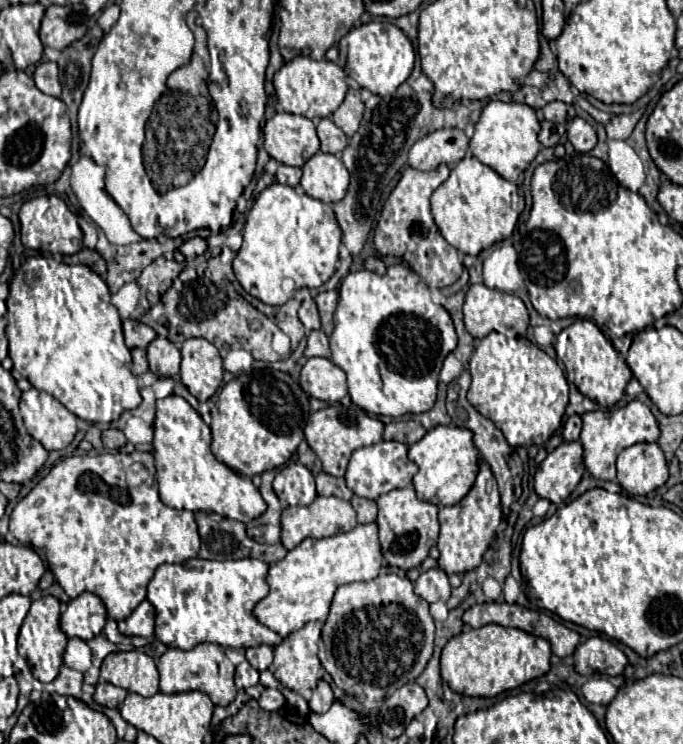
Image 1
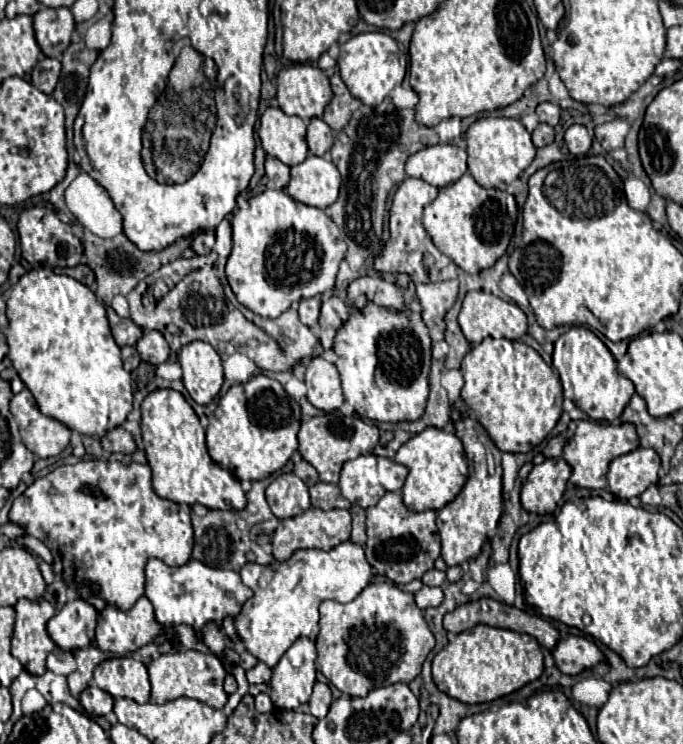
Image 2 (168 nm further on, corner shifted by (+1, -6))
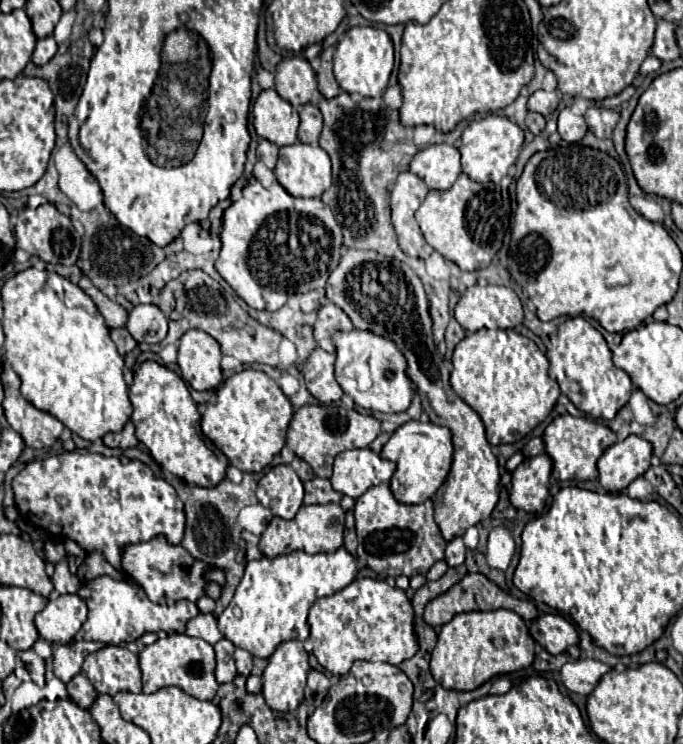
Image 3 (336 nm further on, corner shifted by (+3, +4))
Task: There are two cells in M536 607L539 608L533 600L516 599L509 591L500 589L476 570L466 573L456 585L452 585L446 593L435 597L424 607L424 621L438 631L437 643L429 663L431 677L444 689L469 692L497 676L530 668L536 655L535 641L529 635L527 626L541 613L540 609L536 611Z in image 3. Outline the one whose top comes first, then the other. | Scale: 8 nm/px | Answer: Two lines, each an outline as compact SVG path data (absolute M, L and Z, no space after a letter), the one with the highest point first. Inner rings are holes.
M473 570L472 572L466 573L466 575L464 575L456 585L452 585L446 593L442 593L439 597L435 597L429 601L424 607L423 619L430 627L438 631L441 625L445 625L448 621L451 621L452 617L459 613L508 609L520 615L524 622L529 625L530 622L538 618L541 613L540 609L536 611L536 607L539 608L537 603L533 602L533 600L516 599L516 597L509 594L509 591L500 589L496 583L490 581L490 579L482 575L482 573Z
M495 609L492 611L470 611L454 615L451 621L441 625L437 632L437 643L431 654L429 669L431 677L444 689L469 692L486 681L518 670L530 668L535 661L535 641L529 635L528 624L514 611Z

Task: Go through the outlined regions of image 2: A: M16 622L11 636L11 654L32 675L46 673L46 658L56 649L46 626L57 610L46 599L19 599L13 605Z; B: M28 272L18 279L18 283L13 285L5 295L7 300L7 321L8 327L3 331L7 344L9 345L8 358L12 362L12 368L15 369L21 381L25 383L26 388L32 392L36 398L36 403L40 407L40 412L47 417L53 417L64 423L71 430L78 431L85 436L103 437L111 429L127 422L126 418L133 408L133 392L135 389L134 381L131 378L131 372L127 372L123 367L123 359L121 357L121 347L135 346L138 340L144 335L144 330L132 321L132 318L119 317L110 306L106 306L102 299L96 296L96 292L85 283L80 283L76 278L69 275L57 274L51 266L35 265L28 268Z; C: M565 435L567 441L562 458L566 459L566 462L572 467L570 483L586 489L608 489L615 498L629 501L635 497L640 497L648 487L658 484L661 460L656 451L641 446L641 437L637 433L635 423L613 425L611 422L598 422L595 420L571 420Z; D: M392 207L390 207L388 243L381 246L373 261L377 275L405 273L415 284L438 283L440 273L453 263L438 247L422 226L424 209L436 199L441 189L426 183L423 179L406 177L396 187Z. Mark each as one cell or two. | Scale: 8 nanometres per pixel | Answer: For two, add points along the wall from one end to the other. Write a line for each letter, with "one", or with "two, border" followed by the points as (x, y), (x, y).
A: one
B: two, border (107, 306), (106, 315), (109, 329), (113, 339), (120, 348)
C: two, border (641, 446), (620, 454), (609, 464), (605, 474), (608, 488)
D: one

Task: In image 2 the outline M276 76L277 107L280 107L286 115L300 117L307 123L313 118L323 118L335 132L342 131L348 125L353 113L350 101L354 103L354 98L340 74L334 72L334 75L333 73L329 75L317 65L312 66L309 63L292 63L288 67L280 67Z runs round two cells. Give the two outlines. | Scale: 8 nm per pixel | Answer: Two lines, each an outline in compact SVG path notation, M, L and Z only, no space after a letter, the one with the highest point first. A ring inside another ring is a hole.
M292 63L288 67L280 67L276 76L277 107L280 107L286 115L300 117L307 123L313 118L323 118L326 107L328 107L334 97L329 73L322 71L317 65Z
M334 72L334 75L333 73L329 75L329 78L334 97L324 111L323 120L333 131L338 132L342 131L352 118L353 105L350 107L350 101L354 103L354 98L340 74Z

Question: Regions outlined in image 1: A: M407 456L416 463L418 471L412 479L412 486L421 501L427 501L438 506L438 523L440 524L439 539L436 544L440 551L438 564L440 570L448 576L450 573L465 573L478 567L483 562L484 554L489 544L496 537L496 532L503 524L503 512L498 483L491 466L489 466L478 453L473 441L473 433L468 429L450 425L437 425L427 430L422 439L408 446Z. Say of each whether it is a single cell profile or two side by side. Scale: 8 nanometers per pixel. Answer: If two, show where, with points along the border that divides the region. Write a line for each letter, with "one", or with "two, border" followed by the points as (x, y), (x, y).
A: two, border (479, 457), (477, 459), (477, 472), (474, 483), (468, 491), (454, 504), (438, 508)

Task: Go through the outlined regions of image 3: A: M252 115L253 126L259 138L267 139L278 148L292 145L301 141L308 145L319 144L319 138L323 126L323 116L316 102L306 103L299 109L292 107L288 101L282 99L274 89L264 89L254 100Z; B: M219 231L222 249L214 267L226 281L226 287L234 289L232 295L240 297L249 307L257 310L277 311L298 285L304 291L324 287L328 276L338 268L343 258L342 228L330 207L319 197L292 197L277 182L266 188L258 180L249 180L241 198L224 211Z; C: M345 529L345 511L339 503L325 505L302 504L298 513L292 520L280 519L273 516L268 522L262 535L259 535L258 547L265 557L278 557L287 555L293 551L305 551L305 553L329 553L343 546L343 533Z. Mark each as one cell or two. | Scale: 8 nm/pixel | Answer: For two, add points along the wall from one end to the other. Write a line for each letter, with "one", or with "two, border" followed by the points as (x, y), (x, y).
A: two, border (298, 109), (299, 123), (296, 132), (298, 140)
B: one
C: one

